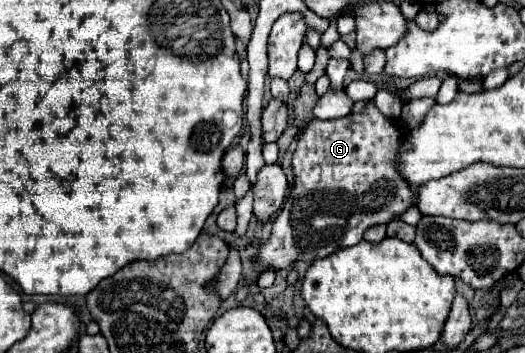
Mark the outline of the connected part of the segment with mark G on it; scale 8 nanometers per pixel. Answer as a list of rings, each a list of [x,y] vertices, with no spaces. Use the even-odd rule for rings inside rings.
[[[373,101],[365,103],[361,113],[349,113],[339,119],[311,119],[297,141],[297,149],[293,153],[293,173],[295,173],[295,189],[283,203],[277,219],[273,221],[271,237],[259,247],[253,255],[253,267],[257,273],[265,269],[289,269],[295,261],[315,261],[323,259],[337,249],[357,245],[363,239],[363,233],[379,223],[393,221],[399,213],[403,213],[409,205],[413,205],[413,191],[407,181],[397,173],[399,159],[399,143],[403,133],[397,127],[397,121],[385,117]]]

